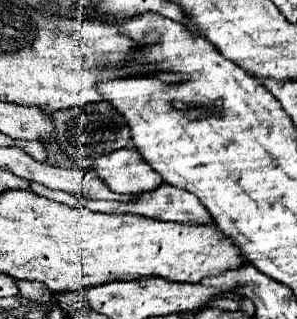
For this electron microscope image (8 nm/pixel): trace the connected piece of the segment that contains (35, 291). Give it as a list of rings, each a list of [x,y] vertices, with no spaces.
[[[18,280],[18,294],[23,298],[33,302],[50,302],[52,300],[52,292],[48,292],[48,288],[44,288],[44,284],[40,282],[28,282],[28,280]]]

